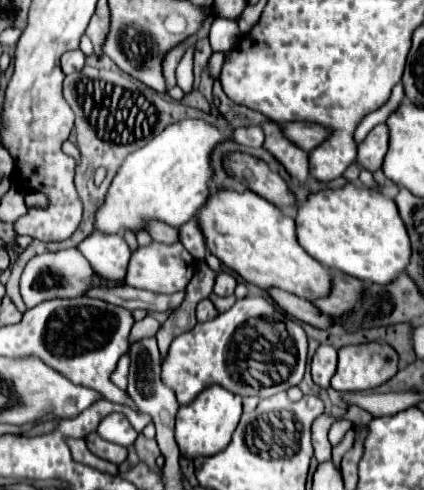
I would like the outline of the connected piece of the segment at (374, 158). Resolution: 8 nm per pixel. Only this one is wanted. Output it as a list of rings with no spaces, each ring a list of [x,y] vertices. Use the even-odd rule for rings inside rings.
[[[378,124],[368,136],[366,140],[358,146],[358,158],[356,162],[374,172],[382,166],[382,160],[386,156],[386,150],[388,150],[388,142],[390,142],[390,130],[386,124]]]

